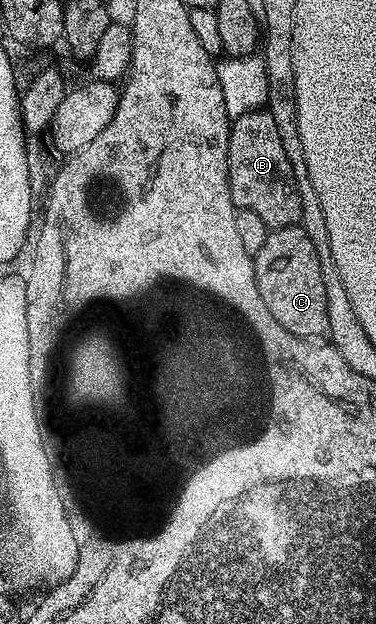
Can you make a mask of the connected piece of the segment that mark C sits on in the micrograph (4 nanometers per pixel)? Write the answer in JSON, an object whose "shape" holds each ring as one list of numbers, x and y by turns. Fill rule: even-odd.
{"shape":[[300,225,275,228,268,231,265,243,254,256,256,284,268,312,289,333,308,340,322,337,319,335,331,324,331,294,325,282,323,256,321,258,314,240]]}

